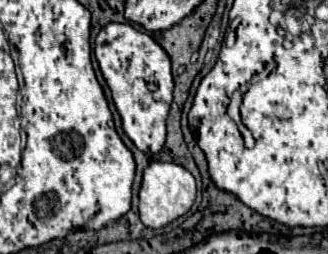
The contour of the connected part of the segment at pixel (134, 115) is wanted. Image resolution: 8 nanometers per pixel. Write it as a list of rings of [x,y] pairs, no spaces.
[[[128,23],[102,27],[96,37],[94,53],[112,97],[118,101],[116,107],[126,135],[140,151],[158,153],[166,139],[166,117],[173,100],[174,82],[168,53],[148,33],[142,33]]]

